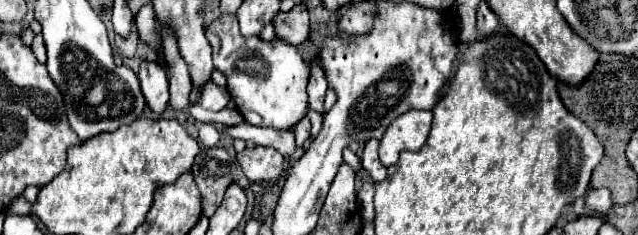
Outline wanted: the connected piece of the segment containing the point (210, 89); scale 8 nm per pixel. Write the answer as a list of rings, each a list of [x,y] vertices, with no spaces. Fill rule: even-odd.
[[[209,81],[205,85],[205,89],[201,91],[201,99],[199,99],[197,105],[203,107],[203,109],[209,109],[209,111],[221,111],[229,103],[229,99],[231,97],[229,97],[227,89],[221,89],[213,81]]]

